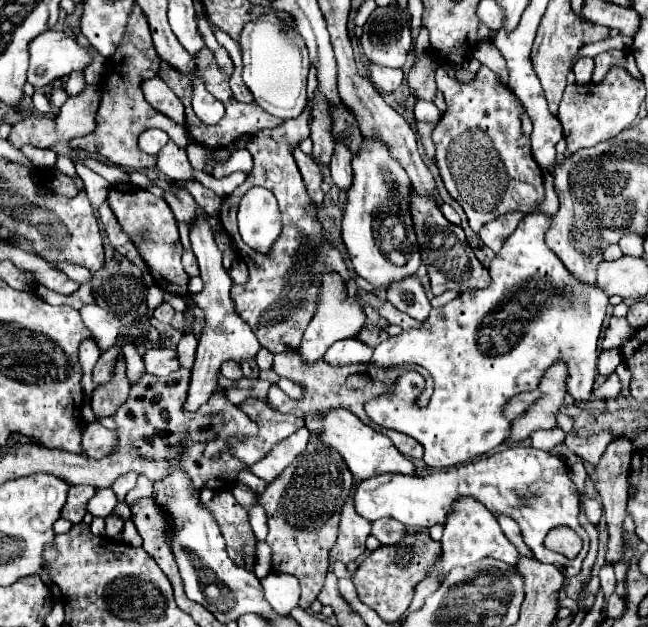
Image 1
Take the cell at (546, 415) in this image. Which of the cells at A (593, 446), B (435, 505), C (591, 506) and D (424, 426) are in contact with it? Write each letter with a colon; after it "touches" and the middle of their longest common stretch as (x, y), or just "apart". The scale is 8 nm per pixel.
A: apart
B: touches (511, 444)
C: apart
D: touches (566, 377)

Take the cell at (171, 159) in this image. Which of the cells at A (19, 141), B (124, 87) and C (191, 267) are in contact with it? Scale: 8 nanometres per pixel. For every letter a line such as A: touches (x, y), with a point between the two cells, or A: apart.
A: apart
B: touches (177, 144)
C: apart

